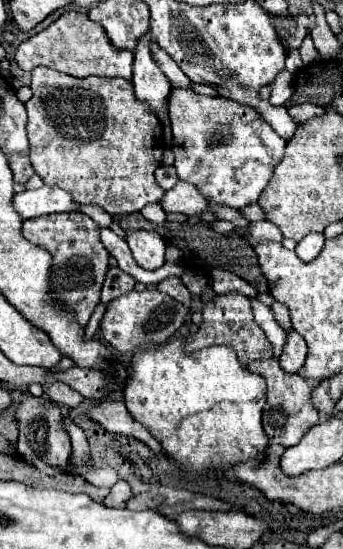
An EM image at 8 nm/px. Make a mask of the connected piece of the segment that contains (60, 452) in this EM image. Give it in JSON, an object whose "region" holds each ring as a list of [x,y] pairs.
{"region":[[[22,392],[20,404],[16,408],[16,420],[18,420],[18,430],[20,430],[20,438],[16,444],[18,456],[34,464],[38,470],[46,474],[58,474],[66,470],[66,462],[72,454],[72,446],[70,446],[68,432],[62,424],[60,406],[50,402],[48,398],[38,398],[38,396],[32,396],[30,392]]]}

